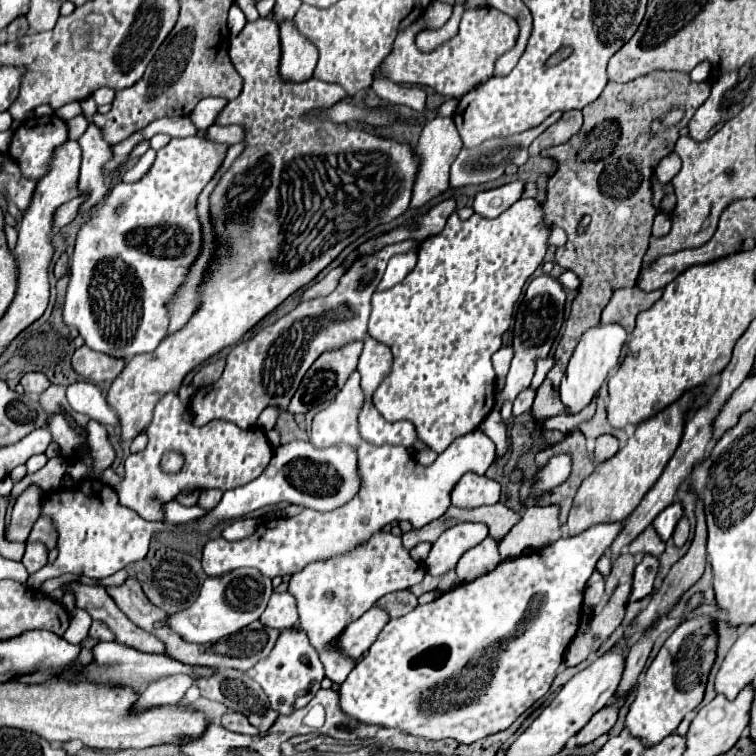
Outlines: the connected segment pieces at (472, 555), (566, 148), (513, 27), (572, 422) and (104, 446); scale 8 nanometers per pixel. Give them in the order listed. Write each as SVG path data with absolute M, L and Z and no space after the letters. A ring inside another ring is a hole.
M487 537L481 544L467 551L455 568L460 582L470 582L491 572L501 562L498 542Z
M651 72L627 84L609 82L601 96L583 108L583 128L569 142L541 152L541 156L549 156L557 162L557 172L549 178L547 198L541 204L545 226L559 226L567 232L567 244L557 248L555 262L565 270L575 272L581 280L577 296L571 304L571 314L565 324L565 334L559 340L553 356L555 364L547 372L547 380L553 382L555 390L559 388L569 356L577 346L579 336L599 322L601 310L607 306L613 292L637 284L641 258L651 238L653 218L659 212L651 202L651 176L661 158L673 152L673 146L679 138L679 128L663 128L657 116L663 116L673 106L683 106L683 128L687 126L695 110L709 98L709 90L711 86L707 82L693 84L689 80L689 74L681 72ZM581 150L583 160L579 156ZM583 214L591 216L591 226L585 234L577 234L577 222ZM615 228L631 228L631 232L619 232Z
M479 8L479 10L467 10L463 12L459 31L455 38L445 42L433 52L421 52L417 50L413 38L415 32L423 28L421 20L413 22L409 28L397 34L395 46L391 54L383 60L385 66L381 66L381 74L387 72L387 78L393 82L411 82L411 84L427 84L439 94L461 99L471 88L475 88L481 80L489 80L493 76L495 62L509 52L519 36L519 26L515 18L505 16L501 10L495 8ZM459 88L459 90L451 90Z
M597 396L591 400L591 406L587 406L587 408L581 410L581 414L571 414L571 416L569 414L559 414L555 418L547 418L543 422L543 426L551 428L551 430L561 430L563 434L569 434L575 426L591 420L591 416L595 414L595 400L597 400Z
M90 420L86 426L87 430L87 446L91 450L91 456L95 460L95 472L111 466L115 452L107 440L107 430L103 424L99 424L94 420Z

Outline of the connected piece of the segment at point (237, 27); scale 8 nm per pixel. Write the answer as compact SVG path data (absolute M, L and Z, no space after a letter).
M235 2L233 6L231 6L231 10L229 10L229 30L231 30L231 34L235 36L235 34L239 34L241 30L243 30L243 26L245 26L245 14L243 14L243 10L239 8L239 4Z

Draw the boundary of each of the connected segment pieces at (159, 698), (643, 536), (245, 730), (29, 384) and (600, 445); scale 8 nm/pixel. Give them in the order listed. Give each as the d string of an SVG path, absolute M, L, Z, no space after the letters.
M171 676L171 678L161 678L159 682L149 684L137 698L137 702L133 704L131 712L139 714L145 712L149 708L155 706L173 706L177 704L185 690L193 684L193 680L189 676Z
M653 526L645 528L629 546L631 554L651 554L651 556L661 556L665 550L665 542L659 538Z
M229 712L229 714L223 714L221 718L221 724L231 730L231 732L239 732L239 734L257 734L259 730L255 730L255 726L251 726L251 722L247 722L247 716L245 714L239 714L239 712Z
M29 372L21 378L21 384L25 388L25 392L29 394L41 394L43 390L49 388L49 378L43 374L43 372Z
M603 434L597 438L597 446L595 446L595 456L599 462L611 458L615 452L619 450L619 440L611 434Z

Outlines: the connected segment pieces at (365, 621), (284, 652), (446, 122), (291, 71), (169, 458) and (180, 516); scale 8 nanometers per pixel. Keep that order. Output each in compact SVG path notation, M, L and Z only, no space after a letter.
M381 608L367 610L361 618L353 620L341 636L335 640L335 648L349 658L361 658L363 652L371 648L371 644L377 640L377 634L381 628L389 622L389 616Z
M289 628L279 634L279 640L275 648L271 650L271 654L253 666L251 678L255 678L255 682L261 684L271 708L287 716L307 706L309 700L317 694L317 690L321 688L321 680L323 680L323 664L319 660L317 650L309 644L307 634L303 630L299 632L295 628Z
M433 118L423 126L423 132L421 132L417 150L415 150L417 158L419 158L419 166L417 166L413 198L411 198L413 208L425 206L433 196L437 196L449 188L449 168L451 168L453 160L457 158L461 146L463 144L461 144L459 132L455 130L453 118Z
M283 22L279 28L281 28L279 74L287 82L305 82L307 78L313 76L317 64L317 50L293 26L293 22Z
M167 452L163 456L163 470L167 470L167 472L177 472L181 468L181 464L183 464L183 458L177 452Z
M171 500L171 502L163 504L163 514L165 514L165 522L169 522L169 524L185 524L185 522L205 516L207 510L203 510L199 506L183 506L177 500Z

